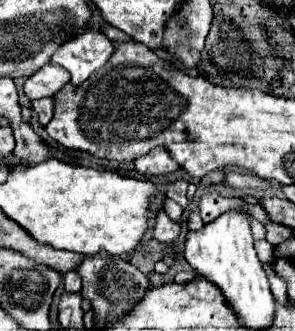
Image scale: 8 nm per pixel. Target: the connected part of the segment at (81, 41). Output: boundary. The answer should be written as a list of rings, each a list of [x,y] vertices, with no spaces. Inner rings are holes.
[[[87,27],[83,35],[69,39],[51,55],[51,61],[71,73],[71,83],[79,85],[91,77],[93,71],[103,67],[113,53],[113,43],[101,33]]]

